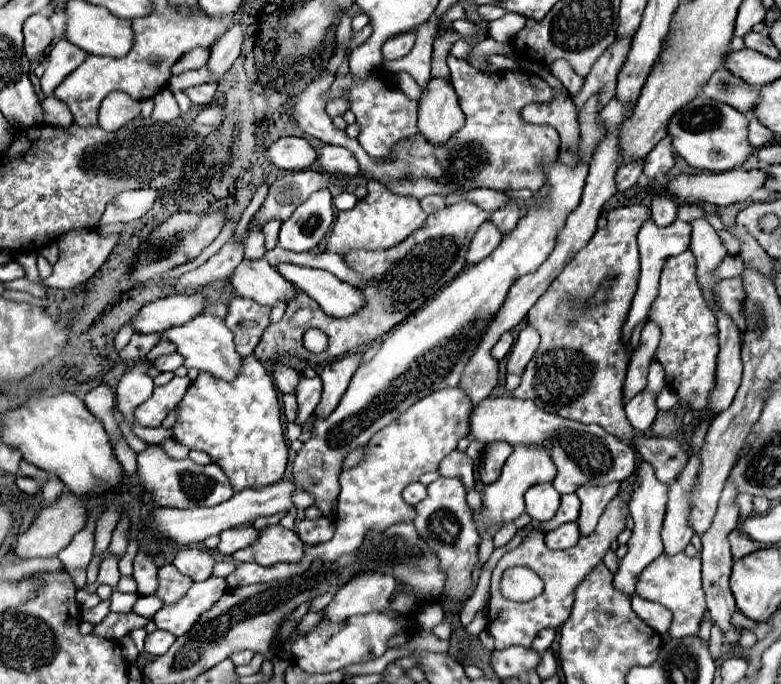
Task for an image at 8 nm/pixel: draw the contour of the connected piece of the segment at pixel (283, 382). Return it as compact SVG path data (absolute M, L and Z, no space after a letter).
M274 362L272 366L272 378L276 380L276 386L280 388L280 392L288 394L288 392L294 392L296 390L296 384L298 384L298 374L294 368L282 364L282 362Z

